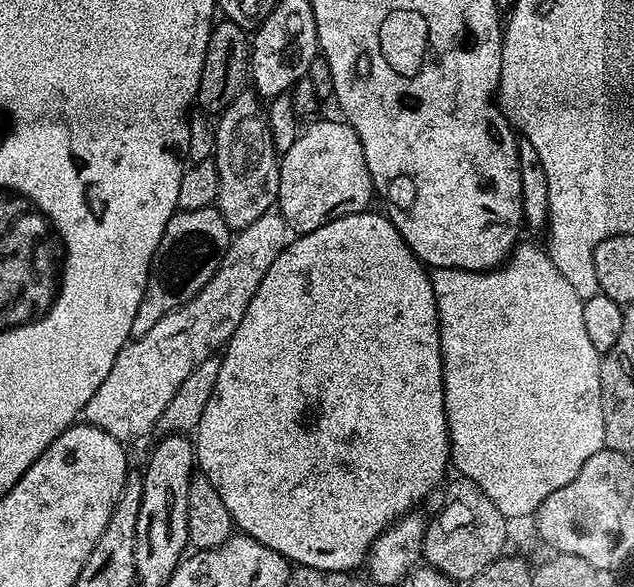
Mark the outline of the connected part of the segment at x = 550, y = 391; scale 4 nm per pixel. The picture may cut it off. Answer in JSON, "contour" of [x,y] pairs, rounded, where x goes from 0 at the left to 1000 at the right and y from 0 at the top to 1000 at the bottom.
{"contour":[[[822,414],[801,436],[793,453],[784,453],[774,460],[762,463],[743,463],[735,457],[681,457],[678,468],[681,474],[681,492],[685,494],[685,508],[688,509],[688,525],[694,532],[694,608],[700,618],[700,695],[707,700],[707,748],[713,751],[713,773],[710,779],[716,797],[721,797],[724,809],[735,818],[744,818],[763,836],[767,848],[773,848],[773,855],[779,855],[779,862],[785,862],[785,869],[792,869],[792,876],[803,882],[812,879],[838,881],[849,869],[849,862],[868,845],[874,842],[874,835],[886,835],[886,828],[893,828],[893,821],[899,821],[907,807],[916,801],[923,790],[924,780],[934,779],[954,761],[954,716],[953,716],[953,680],[948,671],[948,612],[950,603],[938,596],[937,586],[926,574],[923,543],[918,528],[921,526],[921,513],[915,503],[907,499],[905,487],[899,487],[899,480],[893,480],[893,474],[886,474],[880,453],[874,453],[874,446],[864,438],[863,428],[856,421],[844,422],[839,416]]]}

